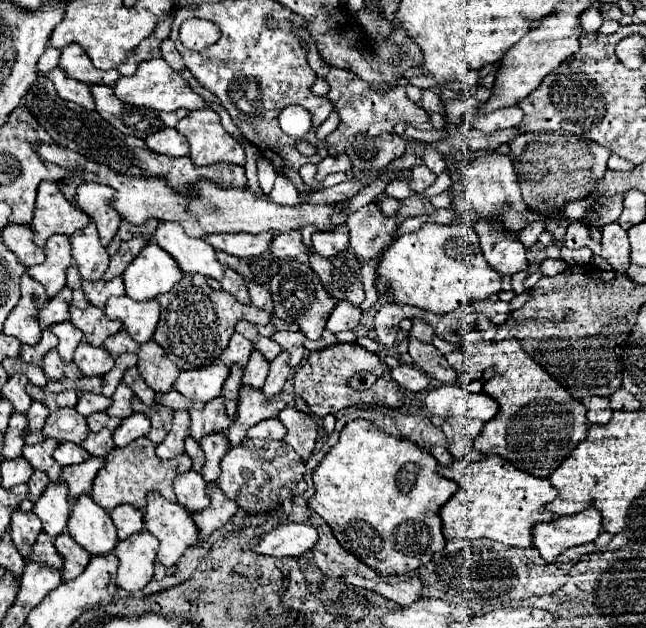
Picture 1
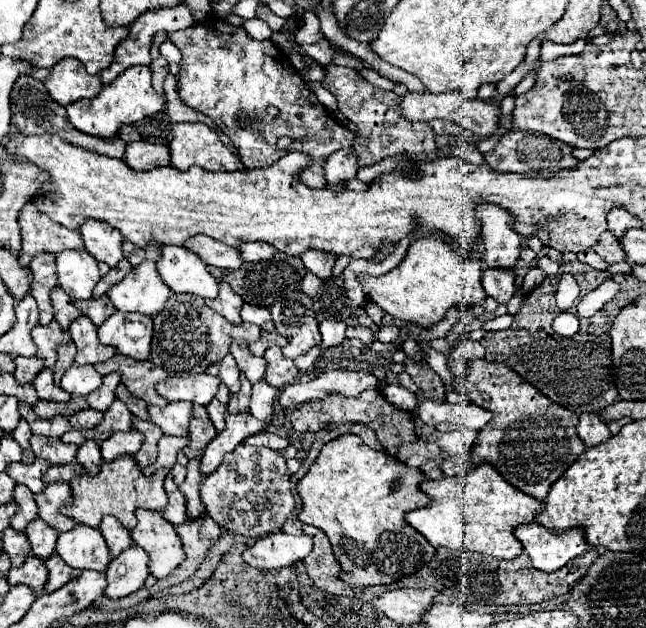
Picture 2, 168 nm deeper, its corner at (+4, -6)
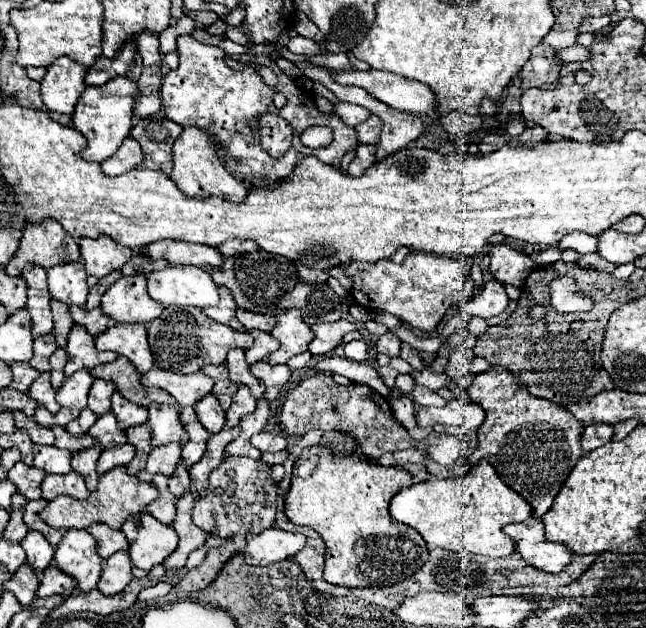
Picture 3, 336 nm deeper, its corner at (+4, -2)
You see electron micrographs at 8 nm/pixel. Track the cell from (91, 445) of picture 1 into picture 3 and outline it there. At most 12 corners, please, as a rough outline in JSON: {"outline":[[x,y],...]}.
{"outline":[[103,447],[73,453],[73,471],[85,477],[89,491],[97,489],[95,471]]}

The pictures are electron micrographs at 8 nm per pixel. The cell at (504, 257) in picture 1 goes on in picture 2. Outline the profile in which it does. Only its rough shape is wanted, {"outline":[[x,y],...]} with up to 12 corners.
{"outline":[[485,269],[481,285],[497,303],[513,293],[511,269]]}

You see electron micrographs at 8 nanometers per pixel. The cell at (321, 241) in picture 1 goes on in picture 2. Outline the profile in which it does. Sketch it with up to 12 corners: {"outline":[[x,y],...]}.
{"outline":[[309,249],[301,261],[311,273],[327,279],[337,257]]}

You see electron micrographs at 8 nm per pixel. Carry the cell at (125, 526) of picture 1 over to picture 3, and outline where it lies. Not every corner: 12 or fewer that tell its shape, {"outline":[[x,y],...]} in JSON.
{"outline":[[95,523],[87,531],[97,539],[103,559],[129,549],[121,531]]}

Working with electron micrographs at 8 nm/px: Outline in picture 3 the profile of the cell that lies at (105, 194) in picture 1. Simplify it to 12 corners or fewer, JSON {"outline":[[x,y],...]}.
{"outline":[[107,235],[81,237],[89,275],[121,269],[133,255]]}

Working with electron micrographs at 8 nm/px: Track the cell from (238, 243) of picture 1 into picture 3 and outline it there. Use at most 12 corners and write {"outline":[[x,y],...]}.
{"outline":[[163,239],[141,249],[171,265],[221,267],[217,247]]}

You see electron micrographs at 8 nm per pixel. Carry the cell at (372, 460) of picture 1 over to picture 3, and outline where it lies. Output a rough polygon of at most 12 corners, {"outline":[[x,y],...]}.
{"outline":[[303,451],[285,515],[327,545],[323,579],[387,587],[425,565],[389,515],[413,483],[355,451]]}

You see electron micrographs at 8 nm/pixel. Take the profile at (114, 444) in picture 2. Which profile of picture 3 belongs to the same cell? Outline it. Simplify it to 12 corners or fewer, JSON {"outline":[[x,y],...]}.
{"outline":[[135,445],[107,447],[97,463],[97,473],[127,465]]}

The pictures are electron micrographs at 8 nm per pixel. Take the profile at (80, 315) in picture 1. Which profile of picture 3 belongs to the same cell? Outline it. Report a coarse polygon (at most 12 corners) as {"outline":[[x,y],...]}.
{"outline":[[73,325],[67,347],[65,375],[117,357],[97,351],[95,337]]}

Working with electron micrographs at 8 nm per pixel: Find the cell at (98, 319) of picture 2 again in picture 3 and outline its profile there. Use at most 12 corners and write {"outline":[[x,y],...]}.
{"outline":[[69,307],[73,321],[91,335],[99,335],[113,325],[101,307]]}

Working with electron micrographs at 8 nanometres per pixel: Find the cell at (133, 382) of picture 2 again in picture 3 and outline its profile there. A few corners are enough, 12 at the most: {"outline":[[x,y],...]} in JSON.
{"outline":[[127,357],[97,365],[91,375],[113,381],[129,401],[177,403],[161,389],[141,385],[141,373]]}

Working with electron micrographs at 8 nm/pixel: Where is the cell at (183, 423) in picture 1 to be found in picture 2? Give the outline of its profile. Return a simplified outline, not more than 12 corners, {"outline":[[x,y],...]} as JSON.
{"outline":[[189,437],[159,439],[159,457],[153,471],[171,469],[179,451],[189,445]]}

